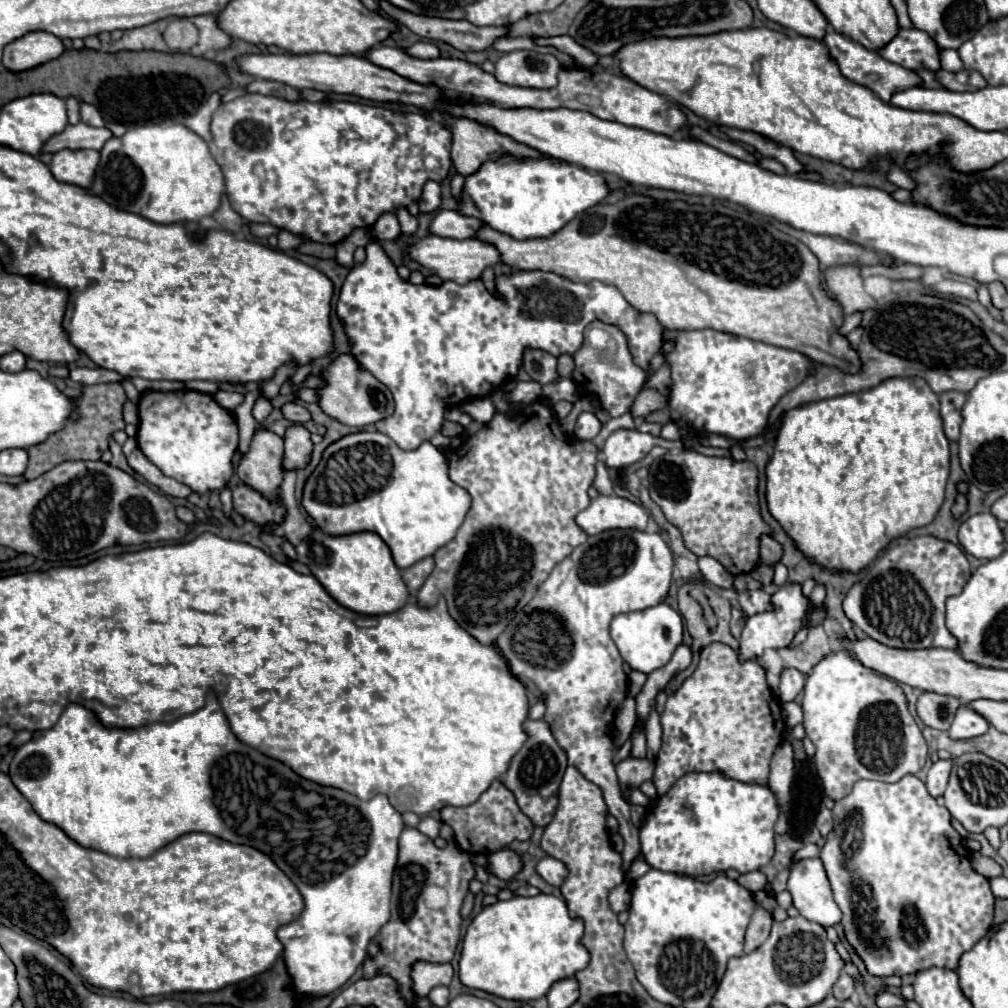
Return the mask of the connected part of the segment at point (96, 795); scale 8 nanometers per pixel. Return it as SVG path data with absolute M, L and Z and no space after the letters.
M208 692L206 704L200 710L192 712L192 714L180 716L180 718L170 720L170 722L146 724L146 726L140 726L140 728L110 728L110 726L104 726L92 710L88 710L88 708L84 708L80 704L68 704L64 708L64 712L60 714L60 720L56 722L54 728L34 732L32 740L16 750L8 774L10 774L12 782L16 784L16 788L24 794L24 798L32 804L32 808L36 810L36 814L42 820L62 828L80 846L110 854L114 858L148 858L156 850L166 846L168 842L172 842L178 836L188 834L188 832L206 832L206 834L224 838L224 840L228 840L232 844L246 844L246 846L252 846L252 848L268 854L276 862L276 866L294 882L294 886L300 890L300 894L304 898L302 914L296 920L292 920L290 924L284 924L284 926L278 928L278 940L284 944L284 960L286 960L288 974L292 978L292 988L298 994L298 998L302 1000L302 1004L308 1002L306 996L326 996L326 994L338 990L340 986L344 986L350 980L350 976L356 972L356 968L364 962L366 946L372 940L372 936L390 918L392 872L394 872L396 856L398 856L398 836L400 836L400 832L404 828L404 822L402 822L402 816L390 806L388 798L384 794L378 794L372 800L364 800L364 810L362 810L362 800L358 800L356 796L352 796L352 794L348 794L344 790L330 788L330 786L320 786L320 784L316 784L312 780L302 778L302 808L300 808L300 776L292 768L288 768L286 764L258 752L252 746L246 746L244 742L240 742L232 734L230 724L226 720L214 692Z

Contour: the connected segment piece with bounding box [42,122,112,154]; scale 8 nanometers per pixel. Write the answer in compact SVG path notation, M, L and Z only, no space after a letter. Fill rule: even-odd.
M78 122L76 126L68 124L62 132L54 134L42 146L42 152L54 154L54 152L64 150L64 148L70 148L70 150L82 150L82 148L100 150L110 136L112 136L112 132L106 130L106 128L92 128L92 126L84 124L84 122Z

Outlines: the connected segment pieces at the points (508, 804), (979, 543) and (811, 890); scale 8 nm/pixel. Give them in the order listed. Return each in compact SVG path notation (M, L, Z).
M498 780L478 798L476 804L464 806L464 808L446 806L442 808L440 816L442 816L442 822L446 822L454 830L456 844L468 854L472 854L472 848L474 848L474 854L486 854L486 852L500 850L512 840L524 842L532 836L532 830L534 830L532 822L520 812L512 792Z
M990 512L974 514L964 520L960 524L958 538L968 554L982 560L998 558L1006 550L1004 534L998 526L998 520Z
M820 858L800 860L790 868L788 892L792 894L796 910L806 920L822 926L840 924L842 912L832 898L830 882Z

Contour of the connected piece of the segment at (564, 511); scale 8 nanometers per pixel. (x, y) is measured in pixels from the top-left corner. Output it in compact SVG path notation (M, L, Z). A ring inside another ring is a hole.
M502 390L490 394L496 408L492 420L476 434L468 436L466 442L448 456L450 480L468 490L472 506L456 536L434 554L436 566L416 594L418 604L424 608L434 606L438 596L444 596L452 618L486 646L494 644L512 618L534 598L538 586L546 580L552 568L588 538L576 526L574 516L590 504L588 488L594 482L594 466L598 460L598 448L592 442L570 440L562 434L550 406L542 402L524 406L504 398L506 394Z

